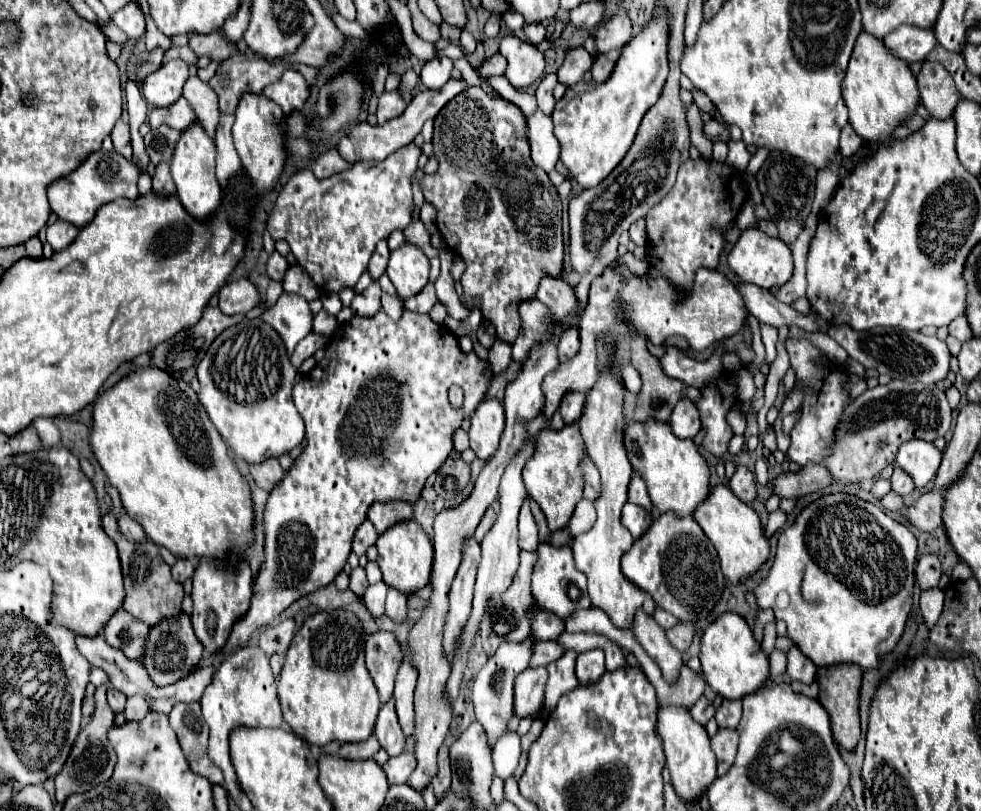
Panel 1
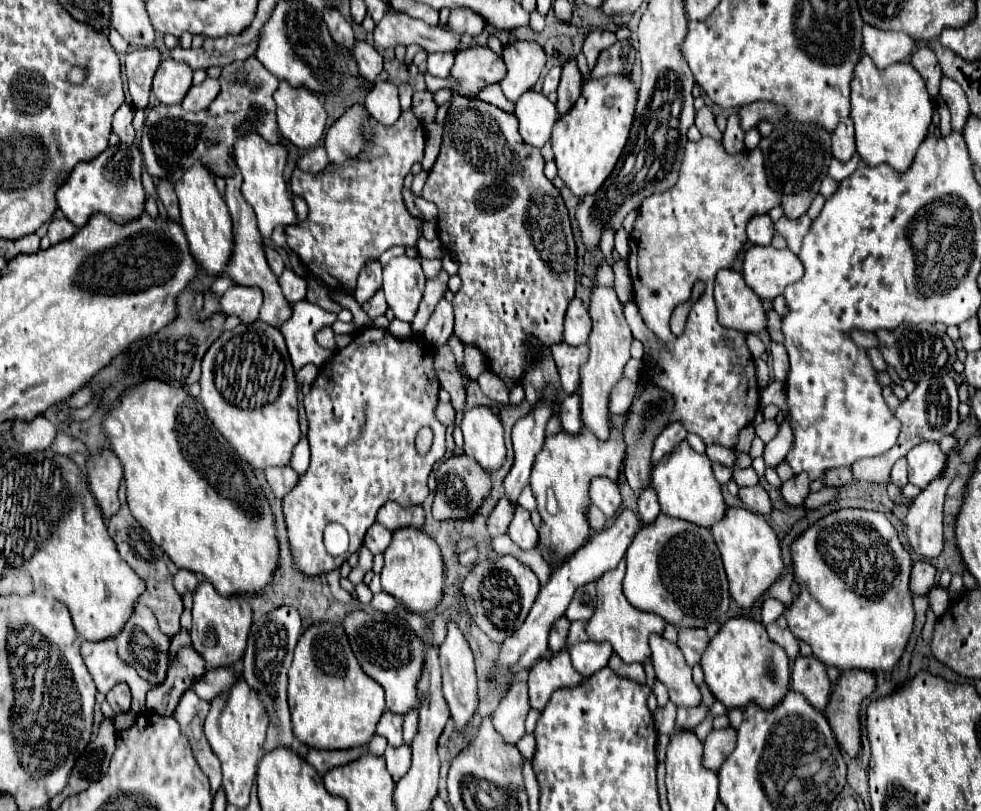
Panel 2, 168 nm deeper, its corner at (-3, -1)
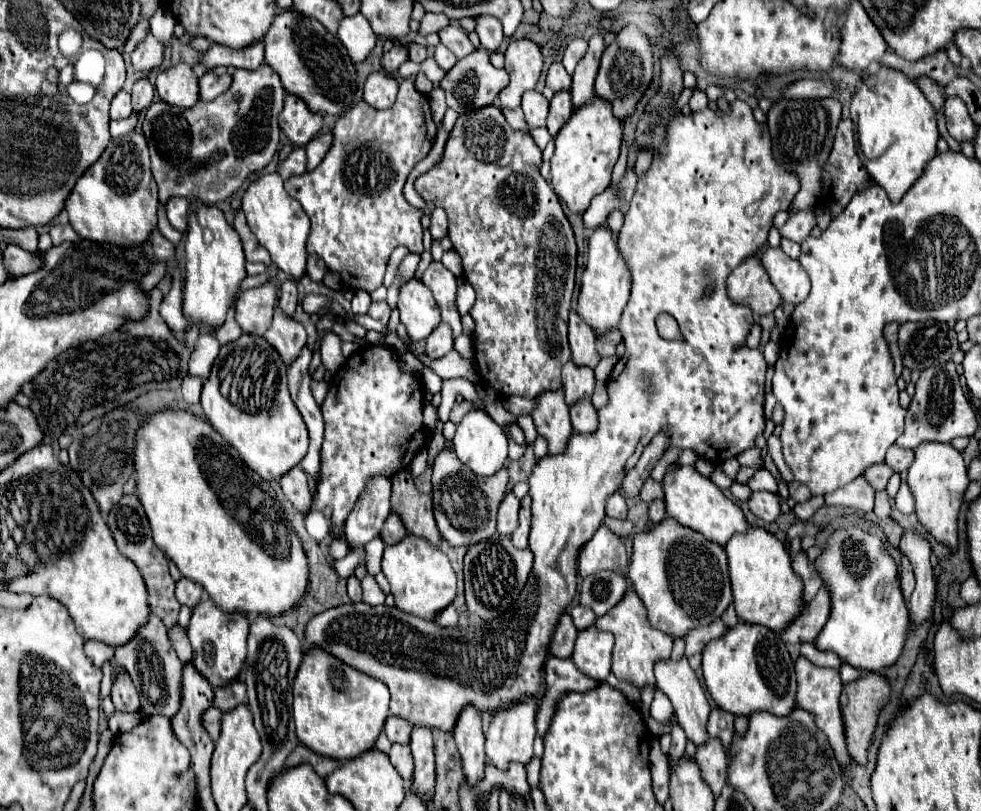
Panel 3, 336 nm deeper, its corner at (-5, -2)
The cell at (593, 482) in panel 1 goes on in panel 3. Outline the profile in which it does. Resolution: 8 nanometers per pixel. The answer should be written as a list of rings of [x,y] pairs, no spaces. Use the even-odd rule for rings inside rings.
[[[613,493],[607,501],[607,515],[615,519],[625,519],[627,517],[627,503],[619,493]]]

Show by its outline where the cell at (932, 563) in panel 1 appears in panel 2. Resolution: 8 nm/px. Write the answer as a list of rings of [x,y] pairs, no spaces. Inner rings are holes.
[[[921,560],[921,562],[915,562],[913,564],[913,570],[911,570],[911,592],[913,594],[927,594],[927,590],[933,586],[935,582],[935,566],[931,566],[929,562]]]

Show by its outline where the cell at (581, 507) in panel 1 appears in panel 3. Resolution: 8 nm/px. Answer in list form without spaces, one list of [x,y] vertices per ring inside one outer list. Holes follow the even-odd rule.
[[[605,517],[605,525],[609,525],[611,527],[611,531],[615,533],[615,535],[619,535],[619,537],[629,537],[631,533],[633,533],[633,523],[631,521],[619,521],[619,519],[609,519],[609,517]]]

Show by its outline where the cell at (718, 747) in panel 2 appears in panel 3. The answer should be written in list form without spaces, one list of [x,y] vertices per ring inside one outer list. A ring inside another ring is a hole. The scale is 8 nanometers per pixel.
[[[709,739],[697,749],[695,761],[701,769],[701,779],[711,787],[713,795],[721,793],[727,781],[727,757],[719,739]]]

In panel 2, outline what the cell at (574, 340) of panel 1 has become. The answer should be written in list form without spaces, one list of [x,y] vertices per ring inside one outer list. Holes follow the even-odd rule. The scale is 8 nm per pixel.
[[[557,342],[551,346],[555,364],[559,366],[561,386],[565,394],[573,394],[579,388],[579,370],[589,358],[589,346],[569,346],[565,342]]]

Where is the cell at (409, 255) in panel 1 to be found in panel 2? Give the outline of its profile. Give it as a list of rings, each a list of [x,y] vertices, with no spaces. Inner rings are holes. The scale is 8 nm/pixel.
[[[419,256],[393,258],[383,268],[383,292],[387,296],[387,304],[391,306],[391,310],[399,320],[411,322],[421,302],[423,288],[425,288],[425,274]]]

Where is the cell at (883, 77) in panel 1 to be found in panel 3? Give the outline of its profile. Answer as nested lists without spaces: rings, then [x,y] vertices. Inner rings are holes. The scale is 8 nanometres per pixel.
[[[881,67],[875,75],[865,75],[851,101],[851,119],[859,137],[859,157],[871,179],[885,189],[891,203],[897,203],[907,189],[925,173],[933,155],[937,155],[937,119],[935,109],[923,91],[901,71]]]

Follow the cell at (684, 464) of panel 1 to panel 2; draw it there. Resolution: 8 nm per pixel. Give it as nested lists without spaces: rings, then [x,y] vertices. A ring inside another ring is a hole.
[[[687,442],[675,446],[673,452],[667,454],[667,462],[657,462],[651,468],[651,486],[659,496],[661,512],[671,518],[681,518],[695,522],[699,526],[713,526],[719,522],[727,510],[725,500],[721,496],[719,482],[713,476],[711,460],[703,454],[697,454]]]

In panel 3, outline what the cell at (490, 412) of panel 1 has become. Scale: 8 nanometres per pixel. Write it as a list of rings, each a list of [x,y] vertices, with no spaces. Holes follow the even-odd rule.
[[[469,411],[461,423],[457,425],[457,433],[453,437],[453,449],[463,465],[467,465],[475,475],[493,475],[507,461],[507,437],[503,429],[485,413],[485,411]]]

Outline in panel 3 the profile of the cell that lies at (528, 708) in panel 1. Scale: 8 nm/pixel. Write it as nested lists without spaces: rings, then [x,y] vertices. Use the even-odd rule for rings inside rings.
[[[529,699],[525,703],[519,703],[511,709],[493,715],[489,731],[485,733],[485,755],[489,763],[493,763],[497,769],[509,769],[509,763],[513,761],[519,761],[523,765],[531,761],[533,739],[535,739],[535,711],[537,711],[537,703]]]

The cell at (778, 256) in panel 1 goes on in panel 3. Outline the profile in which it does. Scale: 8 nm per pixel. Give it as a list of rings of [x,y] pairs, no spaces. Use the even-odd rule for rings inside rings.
[[[767,247],[761,255],[761,263],[785,303],[797,305],[807,299],[811,283],[809,275],[797,259],[787,257],[781,247]]]

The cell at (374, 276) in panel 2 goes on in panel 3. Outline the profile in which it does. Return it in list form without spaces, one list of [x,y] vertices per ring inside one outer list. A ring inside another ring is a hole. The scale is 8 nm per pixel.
[[[357,289],[353,295],[353,301],[351,301],[351,313],[353,315],[365,315],[369,311],[369,305],[371,305],[369,293],[363,289]]]

